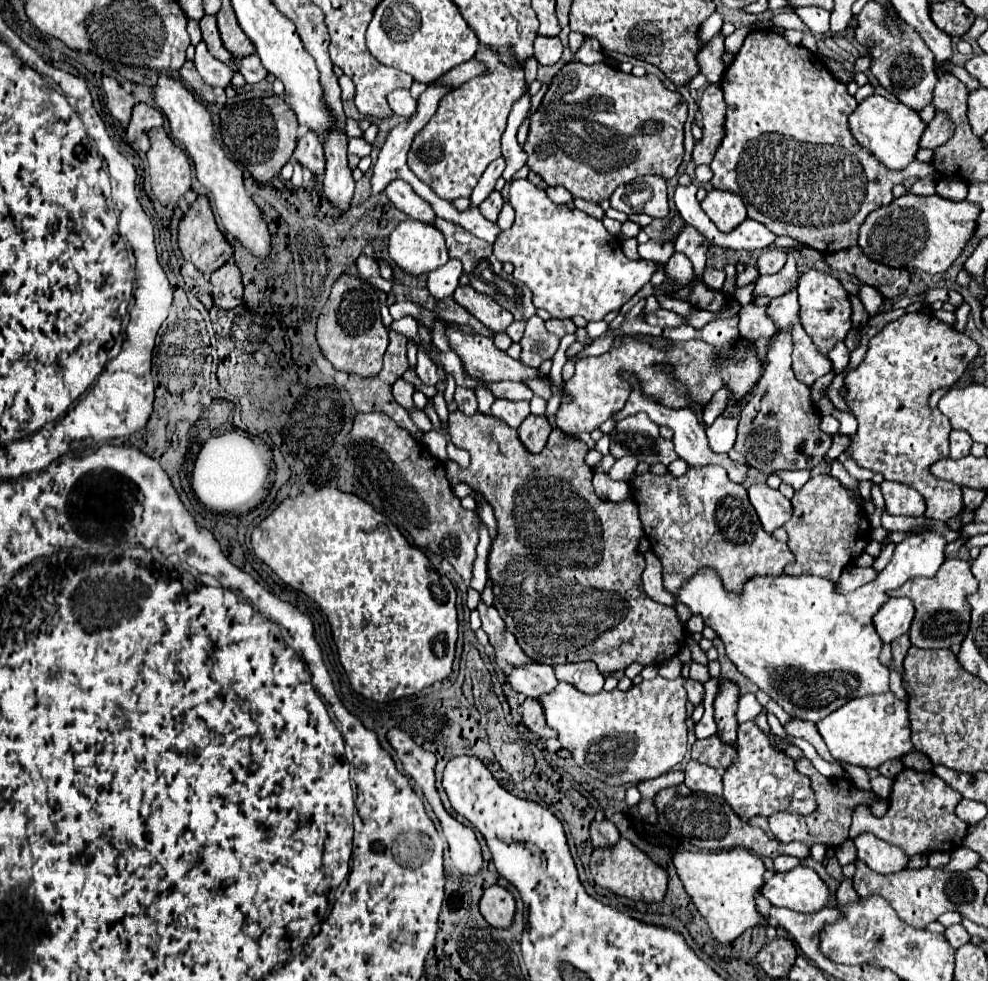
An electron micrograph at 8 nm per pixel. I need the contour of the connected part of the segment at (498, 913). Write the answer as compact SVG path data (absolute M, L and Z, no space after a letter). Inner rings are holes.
M492 885L484 891L484 895L480 899L480 911L492 927L508 929L512 925L514 913L516 913L514 895L500 885Z

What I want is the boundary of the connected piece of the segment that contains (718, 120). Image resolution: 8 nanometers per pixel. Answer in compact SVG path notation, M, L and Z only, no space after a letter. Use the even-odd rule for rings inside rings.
M710 83L704 89L700 99L700 113L702 113L703 135L698 147L694 147L692 159L696 165L710 165L724 137L724 115L726 115L722 89L716 83Z

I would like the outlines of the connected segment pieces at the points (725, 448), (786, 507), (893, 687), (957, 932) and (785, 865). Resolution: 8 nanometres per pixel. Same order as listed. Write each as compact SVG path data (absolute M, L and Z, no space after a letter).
M718 417L712 423L712 427L706 429L706 435L708 435L712 451L716 451L716 453L728 453L734 447L736 427L738 427L738 419Z
M766 483L748 487L750 503L754 505L762 527L772 533L792 517L792 503L778 489L770 489Z
M892 670L890 674L890 691L898 697L898 699L907 702L908 695L905 689L902 687L902 679L900 674Z
M952 925L952 927L948 927L944 935L946 935L948 943L950 943L954 949L958 949L958 947L962 947L964 943L970 941L970 935L968 935L968 931L966 931L962 925Z
M782 855L782 857L776 857L776 859L774 859L774 869L776 869L776 871L780 871L780 873L786 873L786 871L790 871L790 869L798 867L800 863L802 863L802 861L800 861L798 857Z

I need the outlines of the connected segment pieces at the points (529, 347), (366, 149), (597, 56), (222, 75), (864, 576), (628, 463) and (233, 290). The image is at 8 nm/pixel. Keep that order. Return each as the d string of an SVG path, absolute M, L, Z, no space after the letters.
M532 315L528 319L524 337L520 341L520 345L522 345L520 361L528 367L540 367L540 363L544 359L554 357L558 343L560 343L560 339L554 335L548 335L548 331L544 329L544 319L538 315Z
M363 137L351 138L351 141L348 142L348 154L357 155L360 158L369 156L372 148L372 145L366 142Z
M586 37L586 43L578 51L576 59L582 61L582 63L598 63L598 61L604 61L604 53L602 53L602 47L598 45L596 39Z
M200 41L196 45L196 57L194 57L194 63L196 63L196 69L200 73L200 77L208 83L208 85L214 85L214 87L228 87L230 85L230 79L236 71L236 65L232 63L222 63L218 59L214 59L206 47L204 41Z
M854 567L846 573L842 573L842 577L838 579L838 591L846 593L846 591L854 591L866 583L870 583L872 579L876 579L876 569L874 567Z
M622 457L614 463L614 467L608 471L608 475L612 479L618 479L618 481L628 481L630 475L636 473L636 465L638 461L636 459L630 459L630 457Z
M226 263L212 273L212 297L222 309L234 309L242 301L242 279L236 263Z

